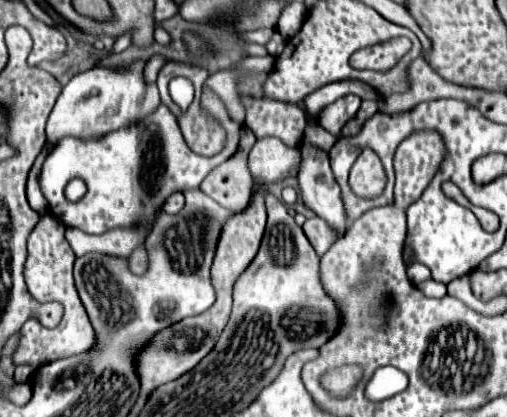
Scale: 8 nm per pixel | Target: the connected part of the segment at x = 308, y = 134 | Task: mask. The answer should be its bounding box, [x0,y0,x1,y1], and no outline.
[304,124,338,150]

